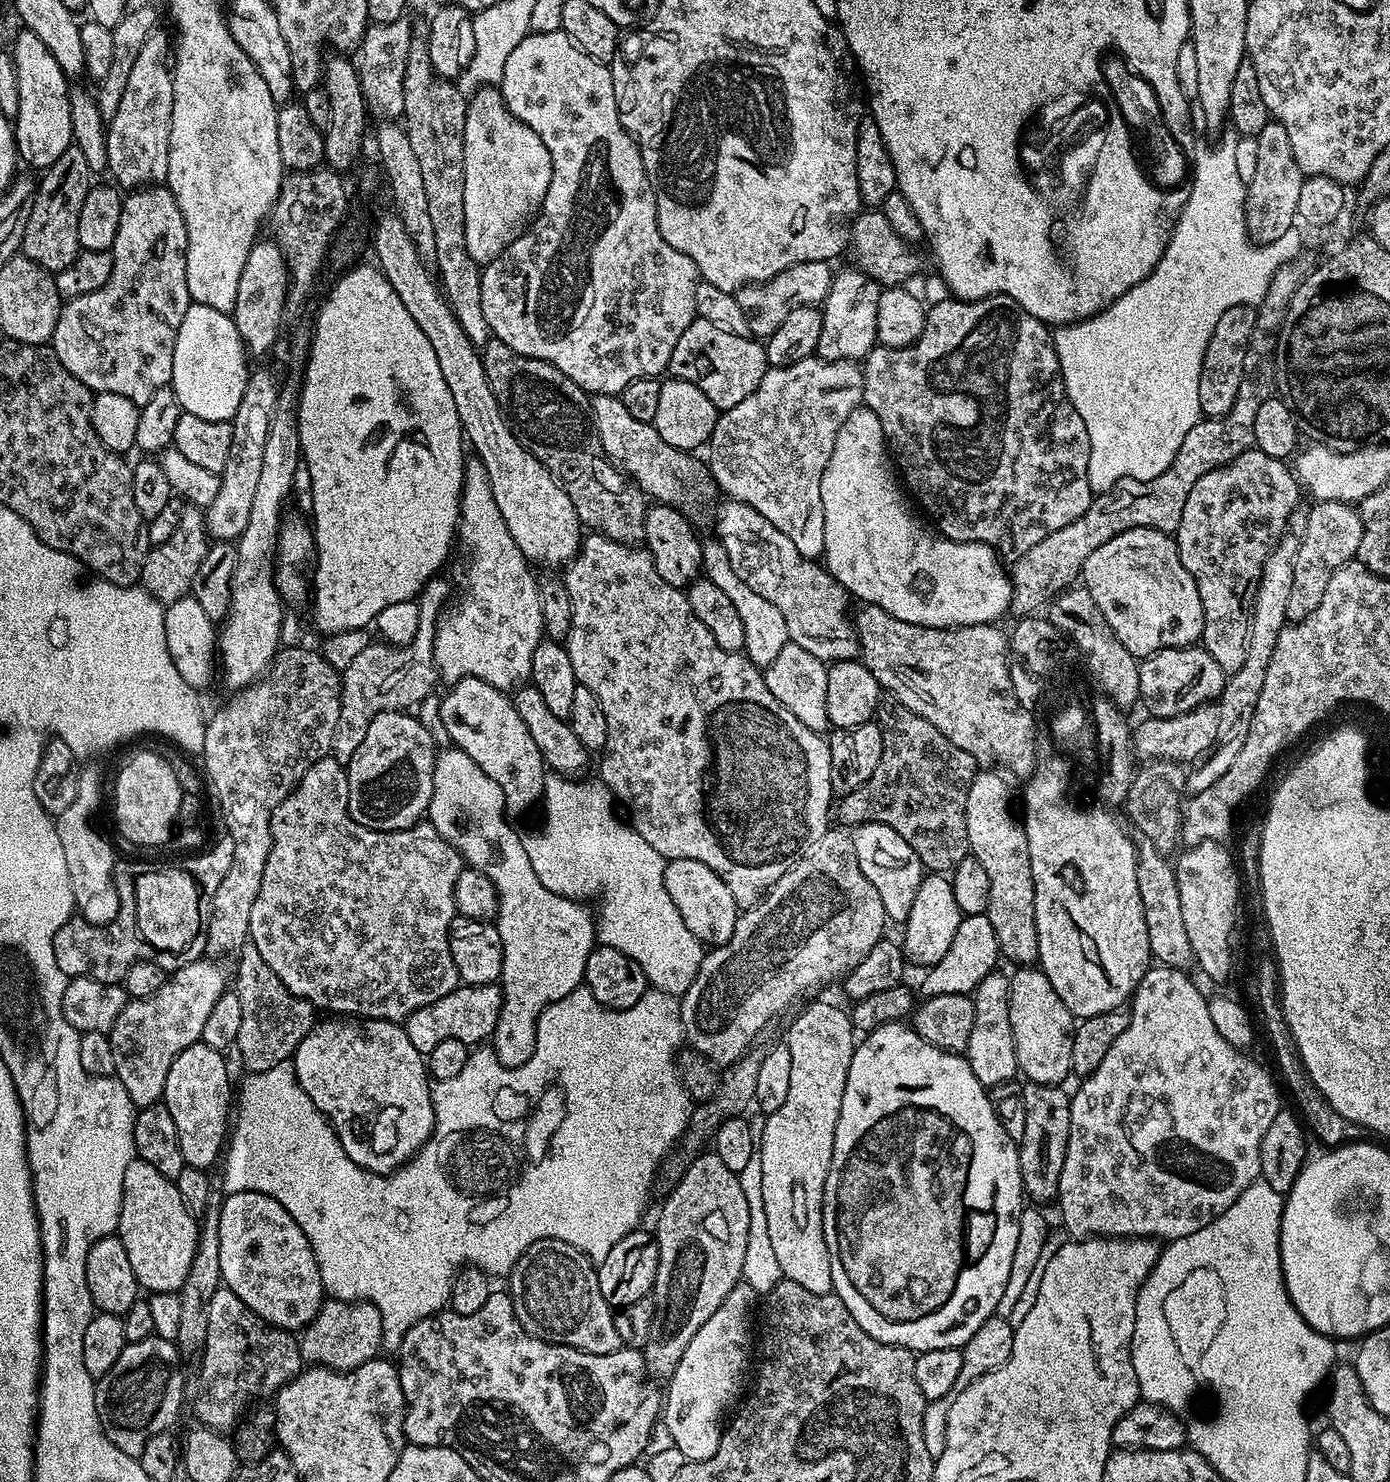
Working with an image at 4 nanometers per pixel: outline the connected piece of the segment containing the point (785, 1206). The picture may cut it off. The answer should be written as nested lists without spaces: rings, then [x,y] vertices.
[[[820,1000],[817,1004],[808,1004],[792,1020],[788,1028],[786,1043],[790,1050],[790,1091],[786,1094],[782,1106],[778,1110],[767,1113],[764,1129],[758,1132],[758,1151],[762,1154],[762,1206],[766,1206],[766,1227],[770,1233],[770,1243],[774,1249],[774,1255],[778,1258],[780,1275],[790,1282],[798,1282],[802,1290],[810,1290],[810,1294],[826,1294],[832,1292],[832,1279],[830,1278],[830,1250],[826,1246],[826,1234],[824,1233],[824,1187],[826,1178],[830,1174],[830,1158],[834,1154],[834,1130],[838,1126],[838,1114],[842,1110],[842,1090],[846,1090],[846,1074],[850,1074],[850,1062],[852,1051],[856,1049],[858,1040],[854,1035],[852,1018],[847,1011],[844,1012],[836,1004],[827,1004]]]

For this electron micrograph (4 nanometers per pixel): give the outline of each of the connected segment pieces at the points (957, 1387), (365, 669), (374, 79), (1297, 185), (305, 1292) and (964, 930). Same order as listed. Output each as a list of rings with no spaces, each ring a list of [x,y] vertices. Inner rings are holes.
[[[994,1314],[978,1330],[974,1330],[974,1338],[966,1342],[962,1349],[962,1371],[958,1373],[958,1379],[954,1382],[954,1390],[950,1394],[942,1394],[942,1398],[929,1400],[925,1403],[922,1414],[922,1438],[926,1442],[926,1451],[930,1453],[930,1458],[935,1462],[942,1458],[942,1450],[946,1450],[946,1418],[950,1418],[950,1406],[958,1402],[958,1394],[970,1386],[982,1374],[990,1374],[990,1370],[998,1370],[1010,1358],[1010,1350],[1014,1350],[1014,1334],[1016,1329],[1013,1321],[1003,1320],[1000,1314]]]
[[[433,578],[418,597],[420,613],[418,614],[418,634],[409,644],[386,644],[383,642],[369,642],[342,671],[340,678],[340,709],[338,710],[338,726],[334,726],[334,742],[332,752],[339,764],[347,765],[348,759],[362,746],[362,738],[366,738],[366,730],[370,722],[383,712],[394,712],[400,709],[412,710],[415,704],[420,704],[438,685],[438,673],[434,662],[434,634],[436,633],[436,623],[440,621],[442,613],[445,611],[444,603],[448,600],[448,584],[441,578]]]
[[[401,18],[385,24],[369,23],[364,32],[364,39],[358,45],[360,60],[358,71],[362,94],[366,98],[369,109],[380,118],[400,118],[404,114],[404,75],[406,74],[406,54],[410,54],[410,42],[414,32]]]
[[[1270,122],[1262,126],[1256,141],[1258,162],[1254,178],[1250,178],[1244,193],[1244,213],[1248,234],[1253,241],[1257,244],[1269,244],[1282,238],[1282,234],[1286,234],[1286,230],[1290,230],[1297,223],[1298,193],[1301,192],[1302,182],[1306,177],[1294,158],[1290,137],[1281,124]]]
[[[230,1192],[223,1197],[220,1205],[220,1265],[222,1266],[223,1287],[234,1290],[242,1302],[254,1314],[261,1316],[279,1328],[289,1330],[303,1330],[309,1322],[320,1312],[326,1299],[322,1286],[322,1278],[318,1274],[318,1262],[314,1258],[314,1250],[302,1234],[302,1226],[290,1218],[286,1206],[282,1202],[274,1202],[266,1194],[257,1192]]]
[[[987,913],[961,917],[957,933],[946,950],[942,962],[927,969],[920,984],[919,995],[923,999],[937,997],[938,994],[964,994],[974,992],[986,974],[995,971],[996,962],[1000,960],[1000,947]]]

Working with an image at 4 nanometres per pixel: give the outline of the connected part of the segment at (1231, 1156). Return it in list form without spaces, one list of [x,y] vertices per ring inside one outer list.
[[[1152,966],[1145,972],[1140,984],[1136,987],[1130,1001],[1130,1026],[1126,1026],[1126,1030],[1122,1030],[1122,1034],[1118,1034],[1118,1038],[1114,1038],[1114,1046],[1110,1046],[1106,1058],[1102,1058],[1098,1070],[1094,1070],[1094,1074],[1083,1077],[1079,1081],[1080,1089],[1071,1093],[1072,1105],[1070,1106],[1070,1138],[1066,1146],[1066,1162],[1062,1162],[1062,1178],[1058,1178],[1058,1194],[1055,1203],[1060,1204],[1060,1220],[1063,1231],[1067,1233],[1073,1241],[1079,1242],[1097,1236],[1119,1236],[1121,1238],[1131,1238],[1133,1236],[1142,1236],[1145,1238],[1155,1238],[1160,1242],[1171,1242],[1178,1238],[1186,1238],[1186,1234],[1194,1234],[1198,1230],[1202,1230],[1202,1226],[1210,1226],[1210,1222],[1214,1222],[1214,1218],[1218,1218],[1222,1214],[1226,1214],[1226,1210],[1230,1210],[1230,1206],[1234,1206],[1234,1202],[1238,1198],[1238,1194],[1242,1194],[1242,1190],[1246,1190],[1246,1186],[1250,1186],[1260,1176],[1260,1147],[1262,1146],[1262,1138],[1266,1138],[1266,1130],[1270,1127],[1270,1122],[1274,1122],[1274,1118],[1282,1110],[1280,1104],[1280,1092],[1276,1089],[1276,1084],[1272,1081],[1272,1076],[1259,1064],[1256,1060],[1251,1060],[1248,1054],[1242,1054],[1241,1049],[1230,1046],[1230,1042],[1226,1042],[1226,1038],[1222,1038],[1222,1034],[1218,1034],[1218,1029],[1214,1026],[1214,1021],[1210,1019],[1210,1010],[1208,1009],[1208,1000],[1206,996],[1196,989],[1196,984],[1191,980],[1185,971],[1178,968],[1170,968],[1167,966]]]

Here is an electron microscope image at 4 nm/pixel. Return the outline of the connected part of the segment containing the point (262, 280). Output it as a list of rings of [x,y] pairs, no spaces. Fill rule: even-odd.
[[[257,239],[246,258],[246,266],[242,266],[242,278],[238,278],[238,298],[230,314],[234,326],[238,326],[245,350],[252,358],[266,355],[275,346],[280,336],[280,323],[286,320],[284,307],[288,297],[288,267],[275,243],[264,239]]]

